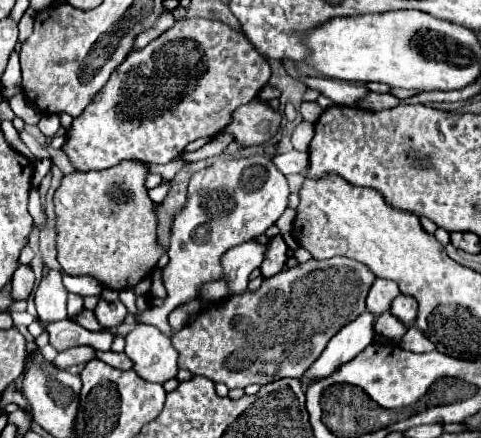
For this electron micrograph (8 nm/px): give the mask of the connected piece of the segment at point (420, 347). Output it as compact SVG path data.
M410 327L406 331L406 335L400 339L400 347L408 349L408 351L414 351L414 353L424 353L424 351L432 351L434 349L434 345L416 327Z

